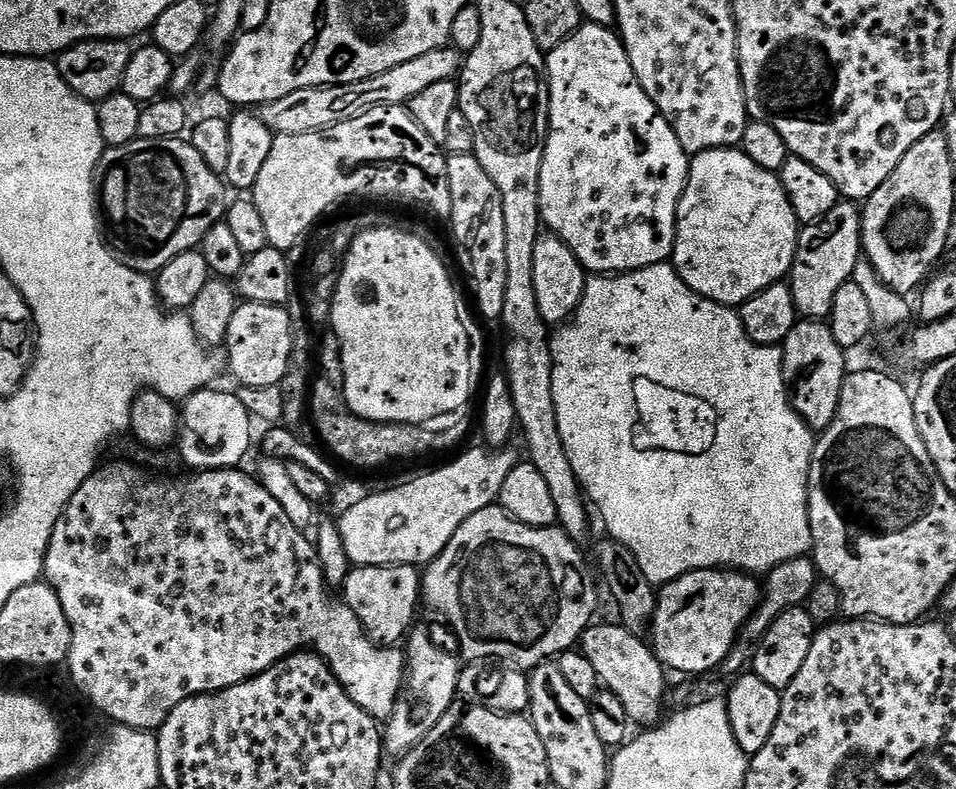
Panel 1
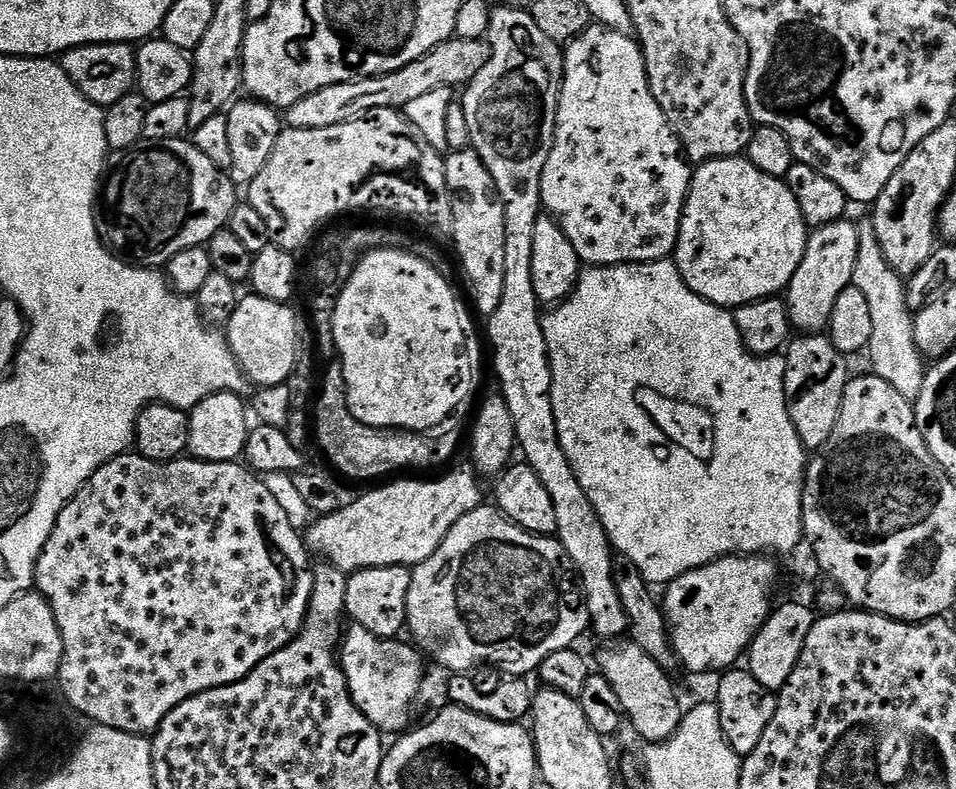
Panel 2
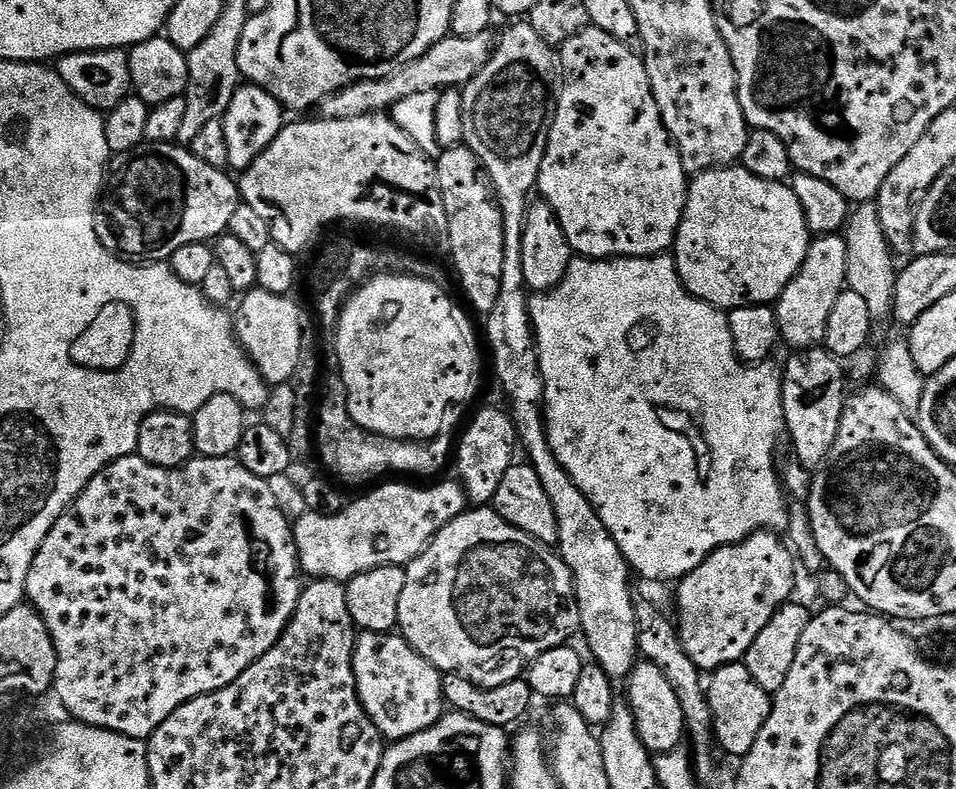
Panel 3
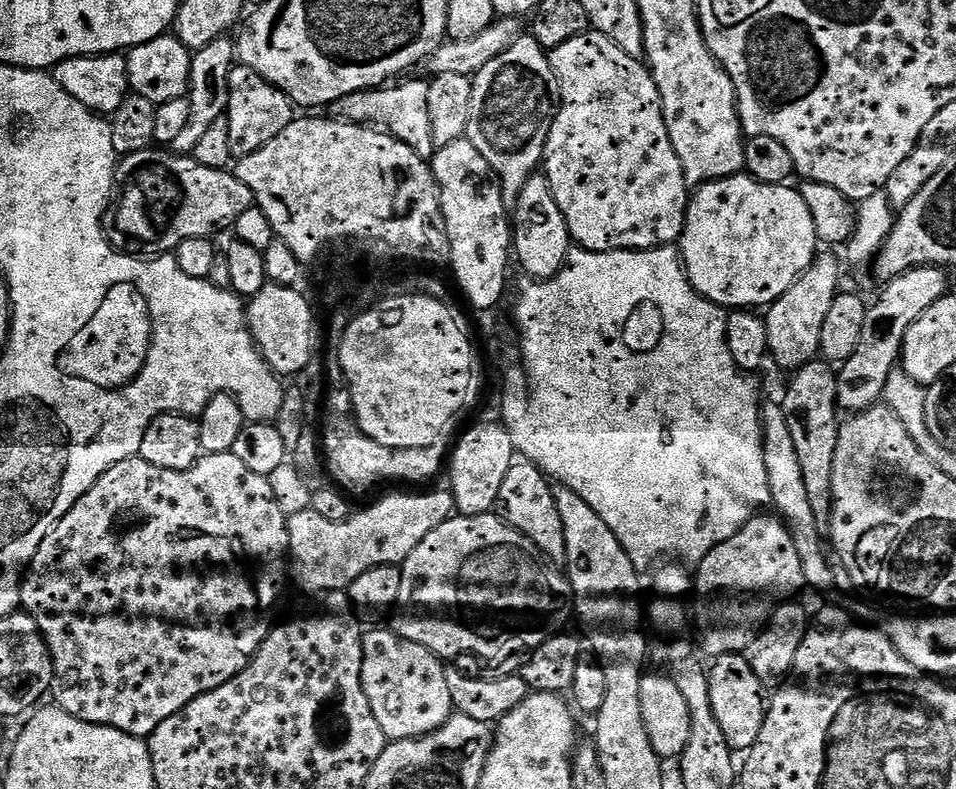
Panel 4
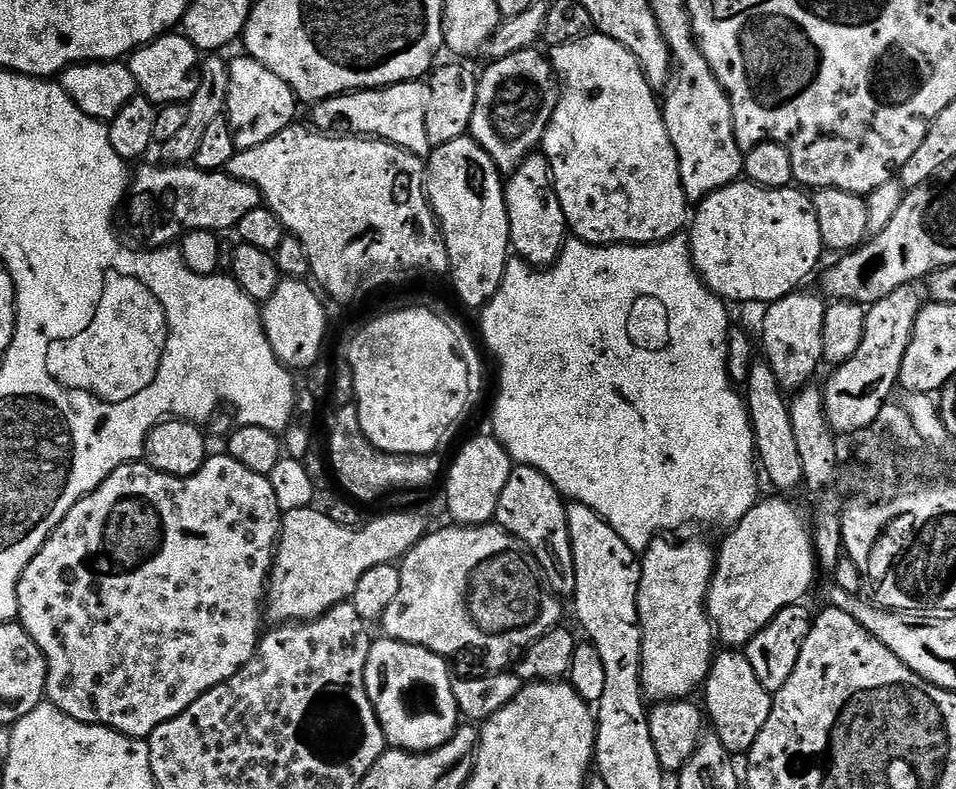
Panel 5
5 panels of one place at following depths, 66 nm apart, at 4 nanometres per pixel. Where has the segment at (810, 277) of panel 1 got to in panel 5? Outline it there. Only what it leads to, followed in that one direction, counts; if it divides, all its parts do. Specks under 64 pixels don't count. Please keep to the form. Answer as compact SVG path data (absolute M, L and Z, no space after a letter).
M804 291L791 292L788 296L783 296L782 299L767 305L765 312L768 313L764 316L764 352L762 352L762 356L774 370L781 388L785 390L799 390L805 387L811 381L808 379L815 374L816 367L821 367L824 359L822 354L822 322L824 321L826 300L823 295L817 294L815 291L813 291L814 293Z

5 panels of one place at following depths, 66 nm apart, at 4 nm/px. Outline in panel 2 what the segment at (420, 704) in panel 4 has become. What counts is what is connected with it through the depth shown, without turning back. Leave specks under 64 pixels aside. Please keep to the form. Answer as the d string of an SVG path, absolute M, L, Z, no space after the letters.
M352 624L345 631L338 649L340 669L346 674L352 700L358 710L366 714L368 721L384 734L403 733L413 723L412 707L424 684L421 653L411 643L403 644L402 641L400 638L383 640L381 636L370 634L370 630L366 630L361 624Z

